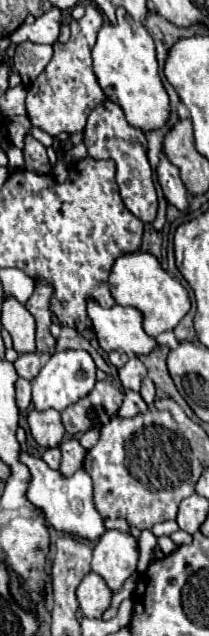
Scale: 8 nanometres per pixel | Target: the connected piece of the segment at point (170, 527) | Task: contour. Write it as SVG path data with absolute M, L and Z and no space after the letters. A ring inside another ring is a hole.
M168 520L154 525L152 528L152 532L156 537L170 536L178 529L179 526L175 520Z

